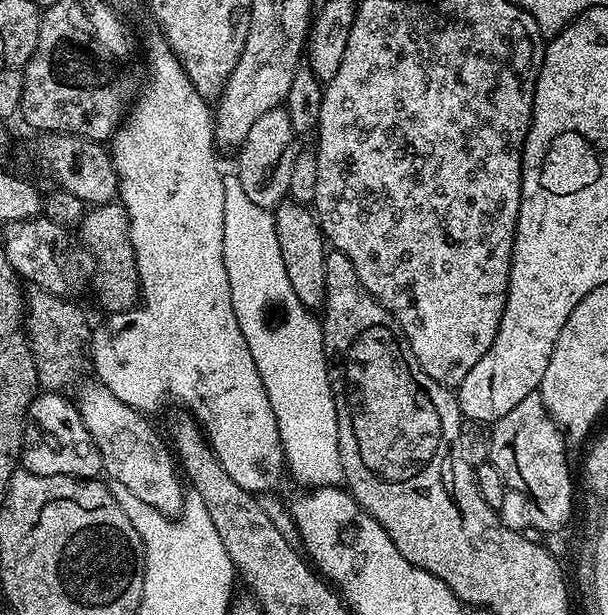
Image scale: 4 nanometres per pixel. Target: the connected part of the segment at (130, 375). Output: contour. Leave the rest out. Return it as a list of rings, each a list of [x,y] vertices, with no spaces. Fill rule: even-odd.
[[[156,33],[154,37],[148,43],[148,71],[152,76],[148,80],[143,80],[142,86],[139,88],[138,94],[135,96],[134,102],[129,106],[126,112],[126,118],[121,122],[120,126],[116,129],[116,134],[112,136],[110,140],[110,154],[112,157],[112,164],[116,170],[116,176],[120,182],[118,188],[118,199],[119,202],[124,204],[126,213],[128,214],[128,228],[130,229],[130,241],[134,245],[134,257],[136,258],[136,268],[140,274],[140,292],[142,296],[142,305],[137,306],[135,309],[130,311],[117,311],[107,316],[108,320],[105,321],[104,327],[96,327],[93,330],[92,337],[90,340],[90,367],[96,370],[99,386],[110,389],[110,393],[114,393],[114,397],[118,397],[118,401],[122,401],[126,405],[130,405],[135,411],[141,413],[149,413],[148,411],[160,411],[168,402],[173,399],[176,403],[181,403],[183,410],[187,412],[189,416],[198,424],[201,431],[204,432],[204,436],[208,439],[208,444],[212,446],[212,451],[216,455],[216,459],[222,465],[222,469],[230,475],[230,478],[234,481],[234,485],[238,485],[242,489],[253,493],[261,493],[260,491],[272,491],[280,483],[280,478],[285,478],[286,475],[286,464],[284,462],[284,450],[282,449],[282,441],[280,440],[280,434],[278,433],[278,421],[274,421],[274,409],[270,409],[270,397],[266,397],[266,385],[262,385],[262,377],[258,377],[258,365],[254,365],[254,357],[250,357],[250,345],[246,345],[246,337],[242,337],[242,329],[238,325],[238,317],[234,313],[234,305],[232,304],[232,298],[230,297],[230,277],[226,273],[226,265],[224,264],[224,210],[222,209],[222,181],[224,175],[222,170],[220,171],[220,163],[216,160],[218,156],[218,148],[216,145],[216,132],[214,130],[214,111],[210,106],[209,100],[204,98],[196,91],[191,85],[189,77],[183,71],[182,65],[179,63],[179,59],[176,58],[175,54],[171,51],[170,45],[165,41],[164,36]]]

